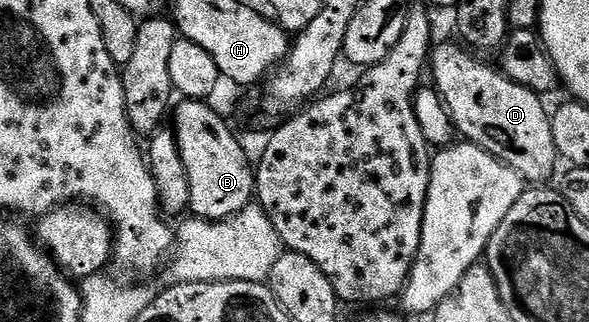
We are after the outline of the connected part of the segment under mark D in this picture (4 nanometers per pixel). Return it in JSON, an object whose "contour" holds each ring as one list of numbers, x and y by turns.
{"contour":[[435,44,428,62,429,72,434,72,433,88,442,96,455,130,461,136,463,133,469,144,479,145,512,167,512,171,521,175,523,182,549,182,546,180,560,165,560,158,556,139,552,139,551,114,548,109,546,113,542,106,543,98,528,87,509,81,505,73,495,66,494,70,482,61,474,61,475,54,470,51,462,53,463,46,458,45]]}

